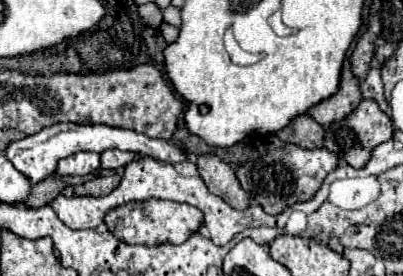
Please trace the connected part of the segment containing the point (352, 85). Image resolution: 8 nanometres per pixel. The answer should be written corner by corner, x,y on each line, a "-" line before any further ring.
344,63
342,69
342,81
340,81
340,89
336,95
332,95
330,99
318,103
316,107
312,107
308,111
310,117
314,117
320,125
330,125
334,121
342,121
346,119
362,101
362,93
360,93
360,81
352,75
350,71
350,63

